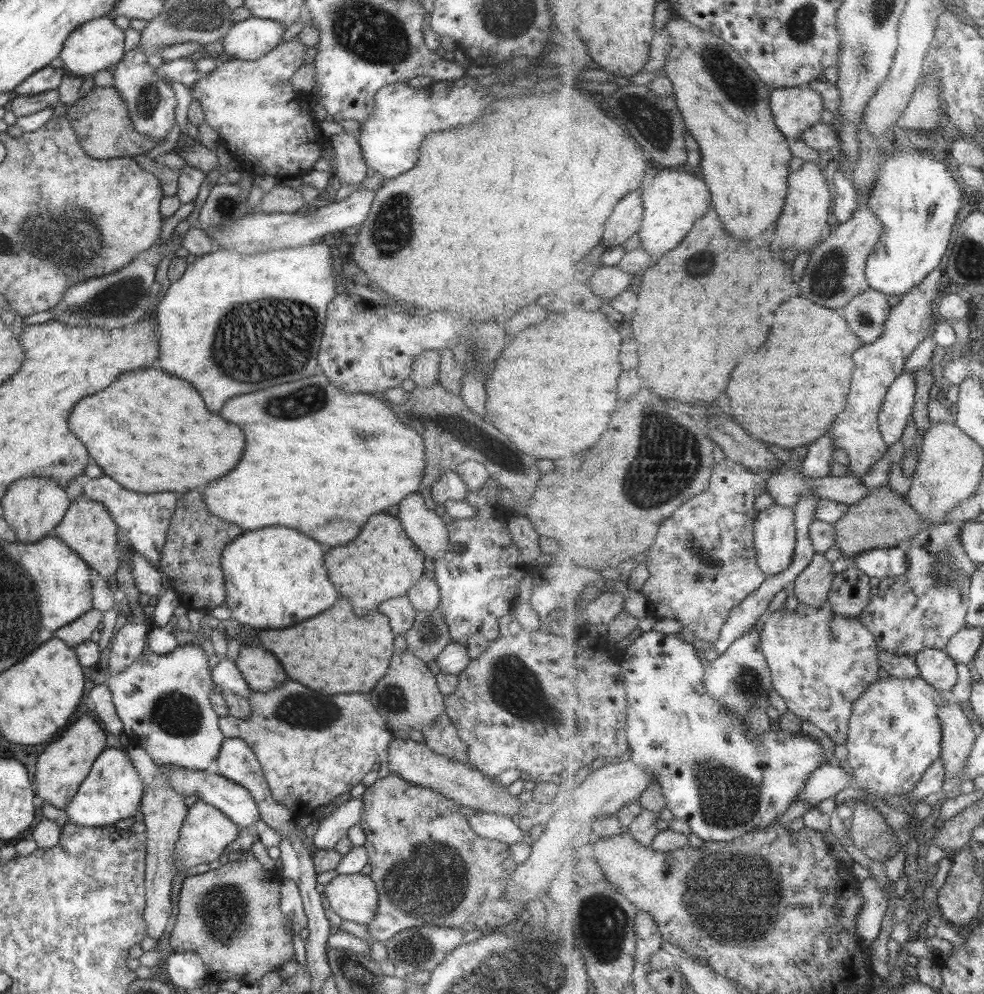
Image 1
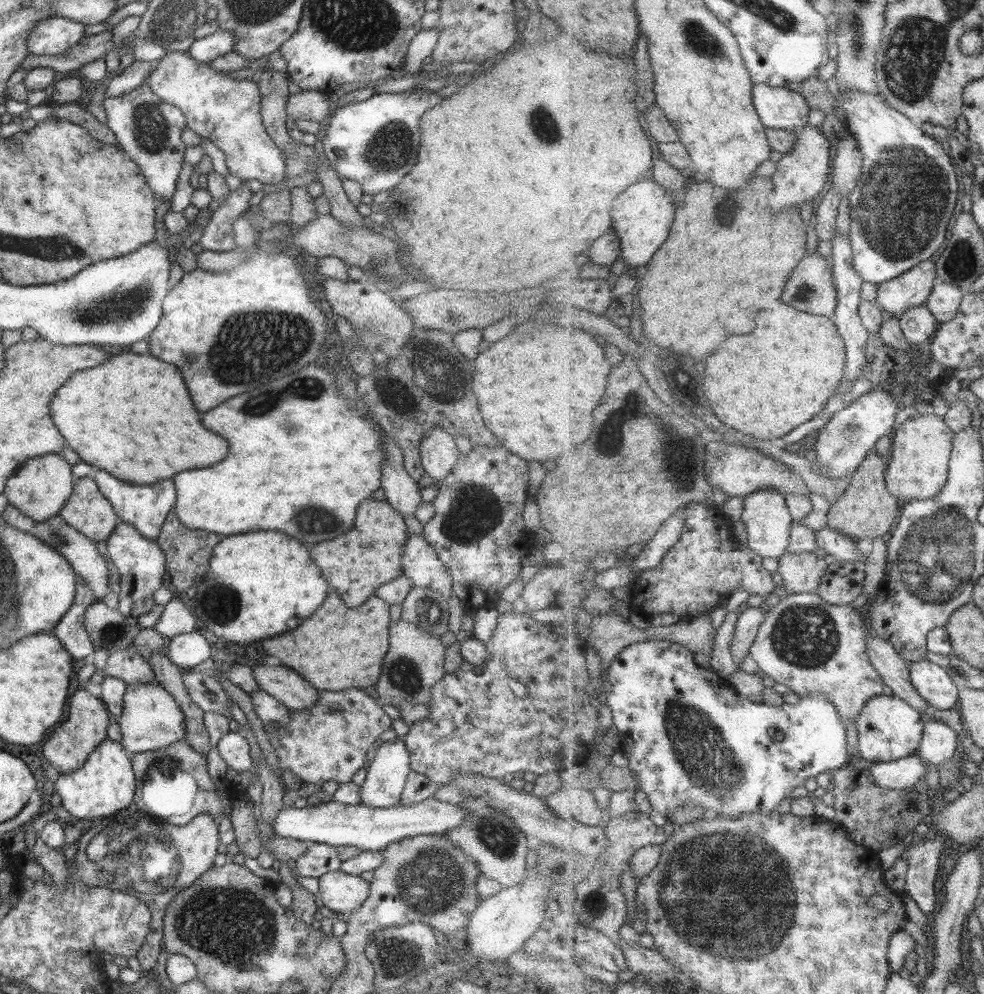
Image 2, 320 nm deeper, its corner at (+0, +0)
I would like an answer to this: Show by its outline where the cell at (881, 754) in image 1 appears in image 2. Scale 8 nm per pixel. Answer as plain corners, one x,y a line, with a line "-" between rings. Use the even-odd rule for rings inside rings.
895,694
871,698
856,720
858,746
855,756
873,763
892,762
915,755
922,744
926,721
923,712

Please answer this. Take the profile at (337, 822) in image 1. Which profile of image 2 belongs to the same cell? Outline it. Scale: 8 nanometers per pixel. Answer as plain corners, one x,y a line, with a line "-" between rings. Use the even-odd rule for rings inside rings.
403,736
378,746
375,757
365,765
366,776
359,788
359,804
371,808
398,805
409,774
409,756

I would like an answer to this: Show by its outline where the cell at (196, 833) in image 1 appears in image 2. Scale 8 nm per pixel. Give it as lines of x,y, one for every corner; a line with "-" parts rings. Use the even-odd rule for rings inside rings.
123,808
122,811
94,819
93,822
95,824
91,824
91,830
87,830
75,842
74,861
68,878
82,880
82,884
90,884
90,886
107,886
117,892
125,892
129,896
143,901
143,905
147,906
151,913
148,931
140,949
134,954
145,975
153,970
161,950
161,918
165,914
165,906
178,892
191,886
203,872
213,866
213,858
215,858
217,847
220,845
218,824
209,815
201,814
192,818
185,826
171,826
171,824
152,817
146,811
135,812
135,808

